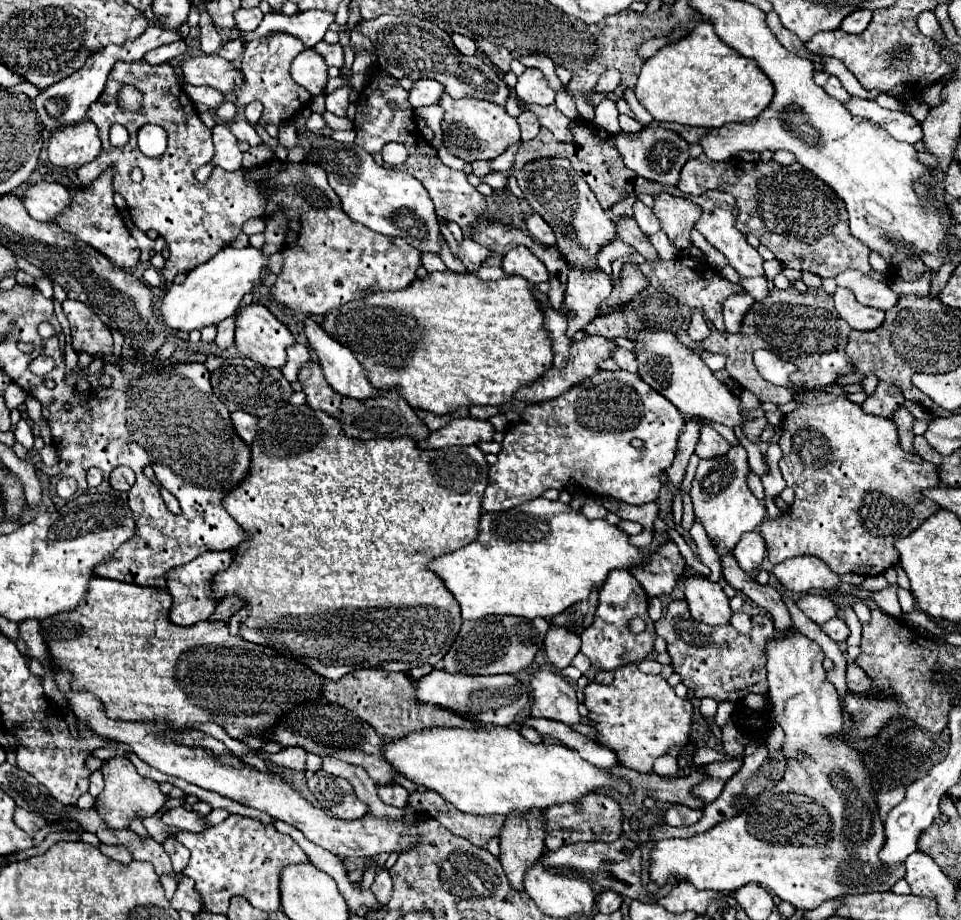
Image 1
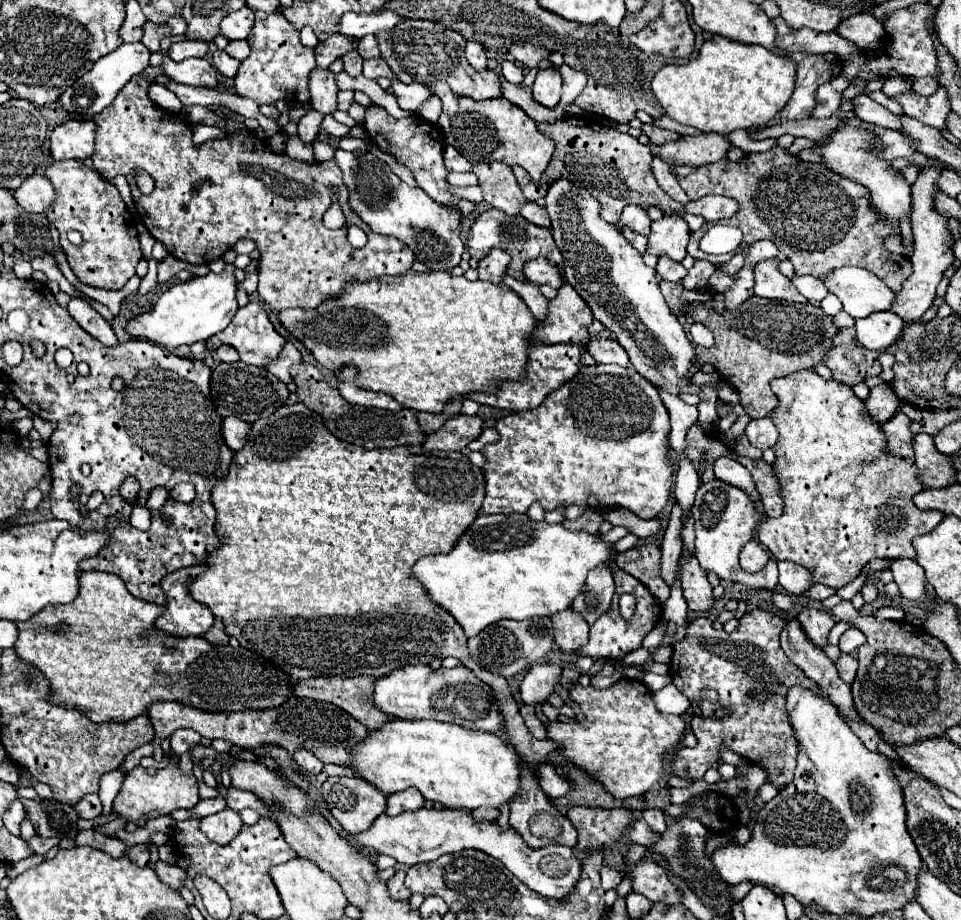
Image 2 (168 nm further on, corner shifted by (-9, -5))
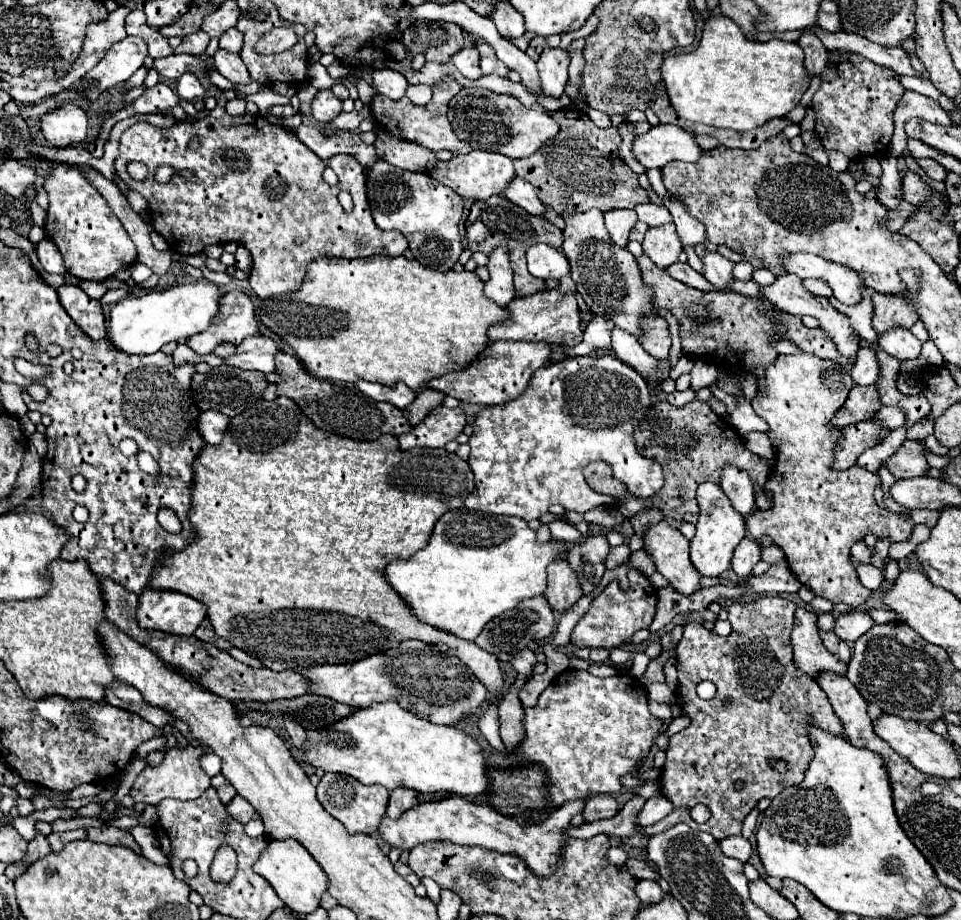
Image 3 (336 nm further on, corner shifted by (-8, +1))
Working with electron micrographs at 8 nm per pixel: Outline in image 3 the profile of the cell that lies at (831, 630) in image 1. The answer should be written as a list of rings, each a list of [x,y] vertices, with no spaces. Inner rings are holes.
[[[850,611],[850,613],[844,613],[844,615],[836,617],[834,633],[846,643],[854,643],[858,637],[862,637],[874,625],[876,623],[868,615],[868,611]]]

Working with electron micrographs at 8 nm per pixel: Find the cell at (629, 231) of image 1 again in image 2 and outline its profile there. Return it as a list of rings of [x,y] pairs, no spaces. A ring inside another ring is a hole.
[[[659,255],[659,261],[657,261],[655,271],[657,271],[665,281],[681,281],[681,279],[687,275],[687,269],[685,269],[681,263],[669,259],[667,255]]]

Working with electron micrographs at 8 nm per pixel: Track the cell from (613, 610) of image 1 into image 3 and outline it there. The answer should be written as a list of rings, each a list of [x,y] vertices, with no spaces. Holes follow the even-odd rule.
[[[636,569],[628,571],[628,581],[630,587],[624,591],[620,589],[618,581],[612,581],[606,589],[602,589],[600,595],[594,597],[590,603],[590,609],[586,615],[576,623],[572,631],[572,643],[576,647],[604,647],[604,649],[614,649],[628,641],[636,631],[646,629],[656,613],[656,595],[654,595],[654,585],[648,581],[646,575],[642,575]]]

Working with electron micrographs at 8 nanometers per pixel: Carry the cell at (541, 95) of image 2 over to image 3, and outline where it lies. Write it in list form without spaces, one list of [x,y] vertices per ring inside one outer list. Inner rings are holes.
[[[544,47],[538,59],[538,71],[542,89],[546,93],[560,97],[564,93],[564,85],[568,81],[568,65],[570,65],[570,53],[560,47]]]

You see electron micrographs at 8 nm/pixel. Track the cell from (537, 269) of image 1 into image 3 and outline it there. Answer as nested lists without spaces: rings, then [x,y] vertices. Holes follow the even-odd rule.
[[[538,243],[530,247],[526,251],[526,261],[528,261],[528,271],[540,279],[560,279],[570,273],[566,255],[562,253],[562,249],[556,249],[552,245]]]

